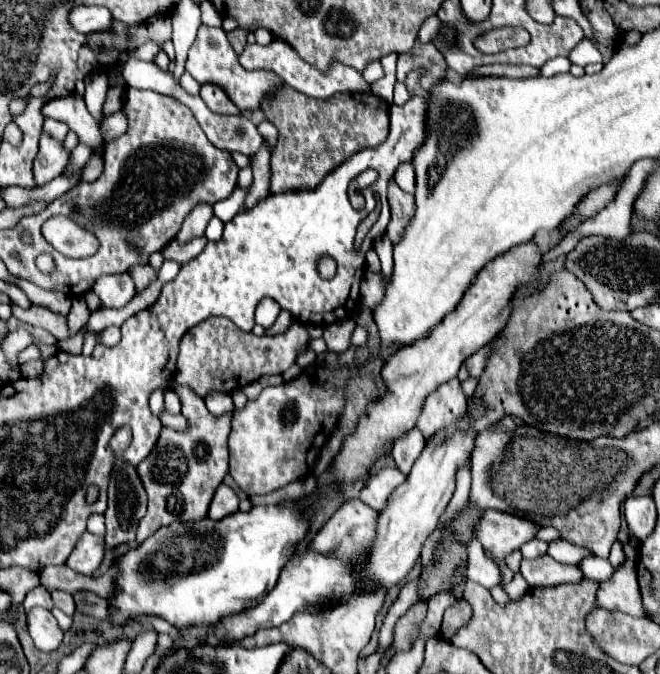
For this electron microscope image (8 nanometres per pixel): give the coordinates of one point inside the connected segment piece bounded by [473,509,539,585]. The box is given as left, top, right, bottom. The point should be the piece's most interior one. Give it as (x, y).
(500, 533)

